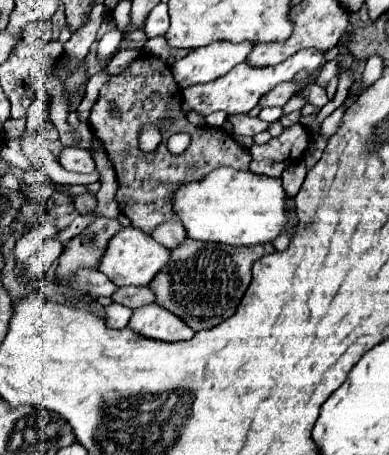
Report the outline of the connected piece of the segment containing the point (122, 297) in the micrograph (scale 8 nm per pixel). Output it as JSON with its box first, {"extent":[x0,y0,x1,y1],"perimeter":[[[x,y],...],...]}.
{"extent":[110,287,154,309],"perimeter":[[[120,287],[110,299],[124,307],[138,309],[138,307],[150,305],[154,301],[154,293],[148,287]]]}

